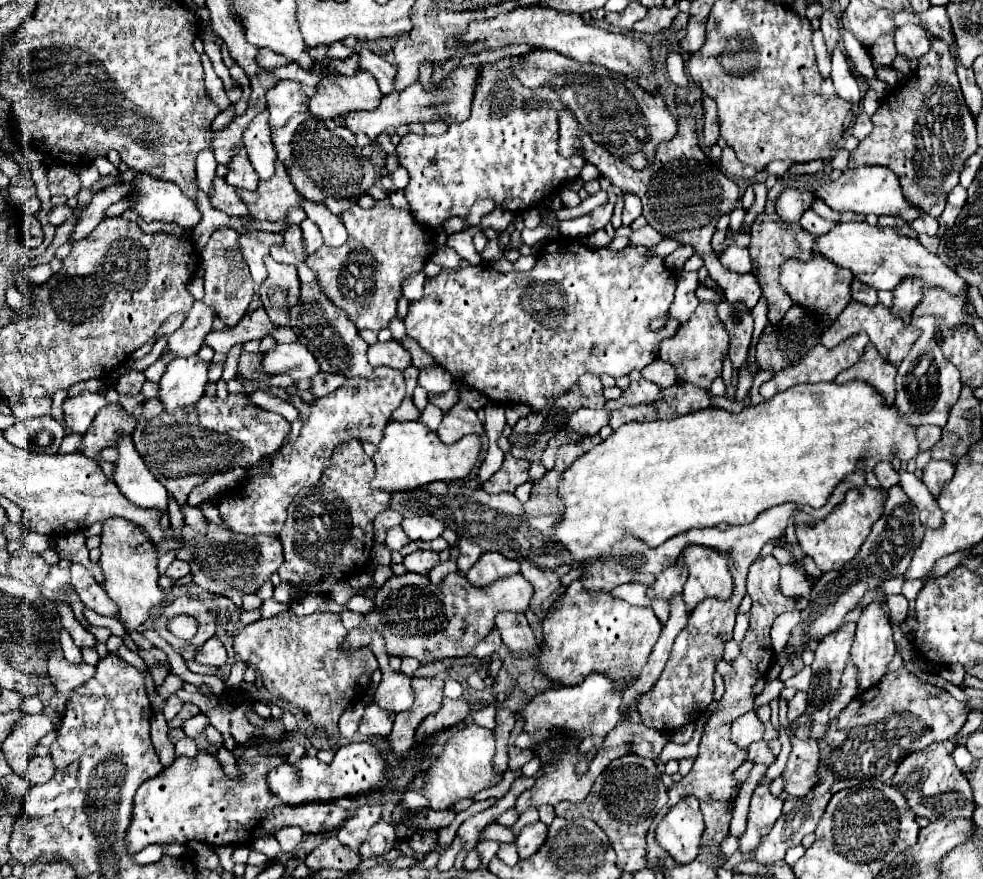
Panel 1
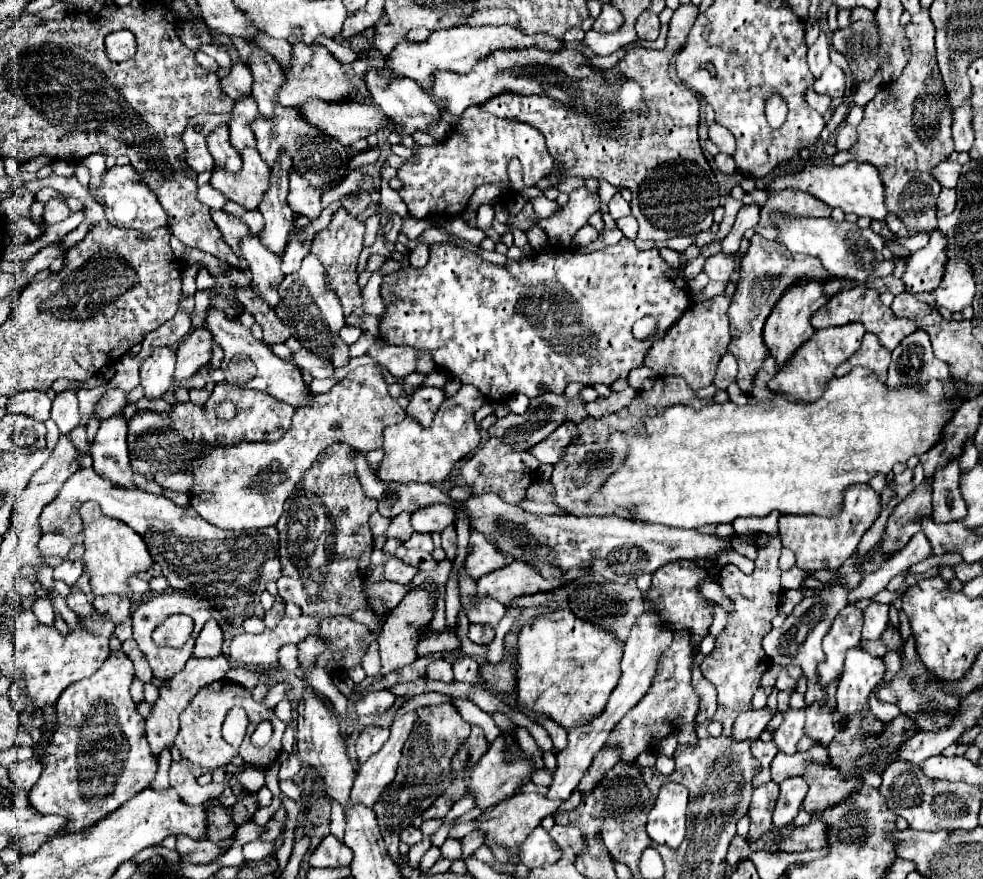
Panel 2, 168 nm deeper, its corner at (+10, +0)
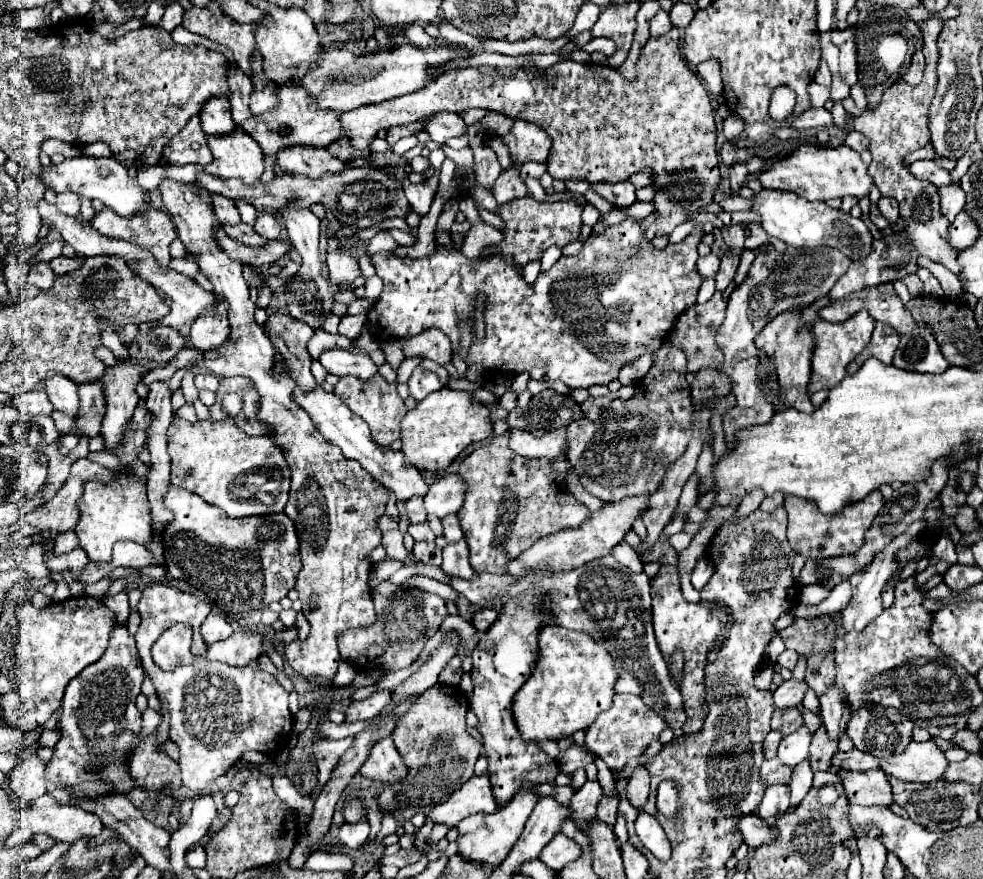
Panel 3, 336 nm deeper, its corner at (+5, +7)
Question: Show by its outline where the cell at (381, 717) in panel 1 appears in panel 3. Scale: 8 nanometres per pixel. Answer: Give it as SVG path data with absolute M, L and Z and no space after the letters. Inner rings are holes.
M383 737L379 739L371 751L367 761L361 767L361 775L365 775L367 779L377 779L383 783L391 783L397 781L399 777L403 777L403 773L407 773L395 745L393 745L393 737Z

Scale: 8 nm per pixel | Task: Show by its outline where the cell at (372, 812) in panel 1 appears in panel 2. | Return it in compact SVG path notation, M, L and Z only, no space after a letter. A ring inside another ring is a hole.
M410 712L404 718L396 718L390 730L390 738L382 746L382 750L370 756L364 764L360 764L358 776L352 788L352 802L374 806L382 790L390 784L390 780L394 780L396 770L398 770L398 760L402 754L402 746L408 740L410 728L414 726L414 720L416 720L414 716L416 714Z

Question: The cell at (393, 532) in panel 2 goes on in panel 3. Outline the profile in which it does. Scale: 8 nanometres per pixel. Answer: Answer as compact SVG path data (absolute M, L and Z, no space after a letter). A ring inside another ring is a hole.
M411 497L411 501L407 501L405 507L407 507L407 515L409 515L411 525L427 521L427 513L425 513L425 507L423 507L423 497Z

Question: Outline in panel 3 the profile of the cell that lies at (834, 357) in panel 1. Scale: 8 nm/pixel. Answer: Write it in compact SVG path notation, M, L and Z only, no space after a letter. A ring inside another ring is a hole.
M863 309L859 313L855 313L851 319L843 321L843 323L827 323L823 319L817 319L813 323L813 333L815 333L815 353L813 353L813 371L811 382L809 384L809 392L829 391L833 389L843 377L845 377L845 367L849 361L853 361L855 355L859 355L865 345L871 339L875 327L875 319Z

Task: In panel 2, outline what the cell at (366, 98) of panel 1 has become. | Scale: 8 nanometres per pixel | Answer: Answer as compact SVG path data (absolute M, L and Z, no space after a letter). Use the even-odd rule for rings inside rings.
M294 28L294 36L298 36L298 40L294 40L290 64L284 68L284 84L278 92L278 102L284 106L298 106L306 98L322 98L326 102L334 102L340 96L350 94L354 84L344 72L344 66L324 46L316 42L304 44L302 32L298 32L298 28Z

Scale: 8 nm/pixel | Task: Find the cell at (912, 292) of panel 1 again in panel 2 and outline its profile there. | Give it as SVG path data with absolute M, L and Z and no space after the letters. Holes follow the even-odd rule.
M934 230L930 234L930 242L922 250L914 252L906 262L902 282L906 284L907 292L917 295L938 288L946 262L946 236L942 236L940 230Z

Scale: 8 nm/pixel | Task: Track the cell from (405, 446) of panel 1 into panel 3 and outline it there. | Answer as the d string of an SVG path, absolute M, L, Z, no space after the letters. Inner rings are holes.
M441 387L441 391L431 393L415 409L411 409L401 421L401 441L405 463L417 467L419 471L441 473L455 457L471 443L483 441L493 435L493 425L489 423L489 409L475 401L467 391L453 391Z

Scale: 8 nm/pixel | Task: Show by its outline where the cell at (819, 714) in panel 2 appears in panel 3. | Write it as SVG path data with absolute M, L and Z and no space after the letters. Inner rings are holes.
M823 725L813 733L811 737L811 753L809 753L809 763L813 771L827 771L829 761L833 753L837 751L837 739L831 739Z

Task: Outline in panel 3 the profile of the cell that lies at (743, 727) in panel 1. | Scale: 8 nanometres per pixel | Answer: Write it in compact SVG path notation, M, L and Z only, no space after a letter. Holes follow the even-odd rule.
M795 679L783 681L783 683L773 691L773 705L775 705L775 709L797 707L797 705L801 703L801 699L803 699L805 689L807 689L805 681L803 681L803 683L797 683Z

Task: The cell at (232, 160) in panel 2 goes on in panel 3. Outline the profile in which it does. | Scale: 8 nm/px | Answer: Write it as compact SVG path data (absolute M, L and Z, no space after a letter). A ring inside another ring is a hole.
M211 99L201 109L201 127L211 135L229 135L235 131L235 123L231 119L231 107L227 99Z

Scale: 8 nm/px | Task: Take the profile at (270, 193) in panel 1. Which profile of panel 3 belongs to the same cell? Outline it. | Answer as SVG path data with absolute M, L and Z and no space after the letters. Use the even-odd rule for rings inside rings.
M237 129L231 137L207 137L213 161L205 167L205 173L219 179L241 179L253 185L263 175L263 151L257 141Z

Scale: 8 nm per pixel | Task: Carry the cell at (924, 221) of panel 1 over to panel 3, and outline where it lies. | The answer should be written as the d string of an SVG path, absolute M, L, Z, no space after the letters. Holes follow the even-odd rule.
M881 197L879 199L879 211L881 215L889 221L889 223L895 223L899 219L899 213L897 213L897 201L891 201L887 197Z

